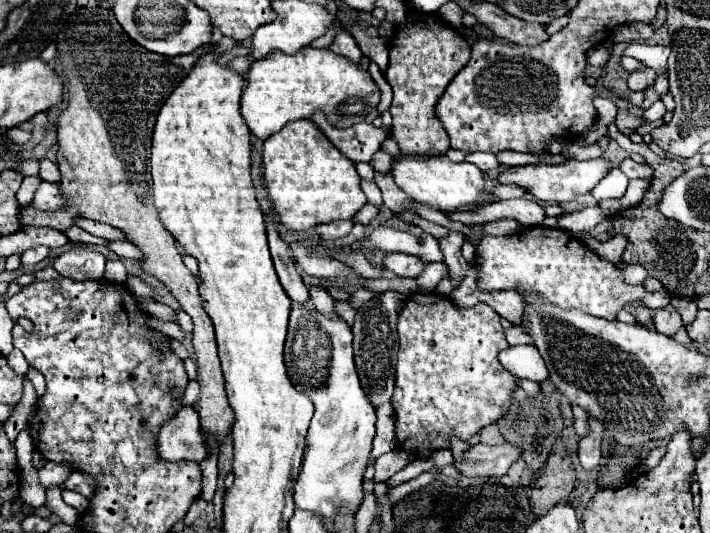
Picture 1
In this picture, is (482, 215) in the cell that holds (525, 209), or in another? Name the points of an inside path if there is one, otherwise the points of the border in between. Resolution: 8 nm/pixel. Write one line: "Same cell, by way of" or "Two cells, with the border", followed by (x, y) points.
Same cell, by way of (504, 208)

